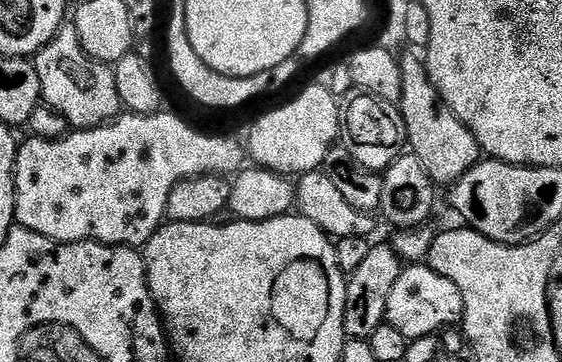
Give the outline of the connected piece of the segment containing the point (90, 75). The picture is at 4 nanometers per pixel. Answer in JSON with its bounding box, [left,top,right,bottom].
[35,27,123,131]

